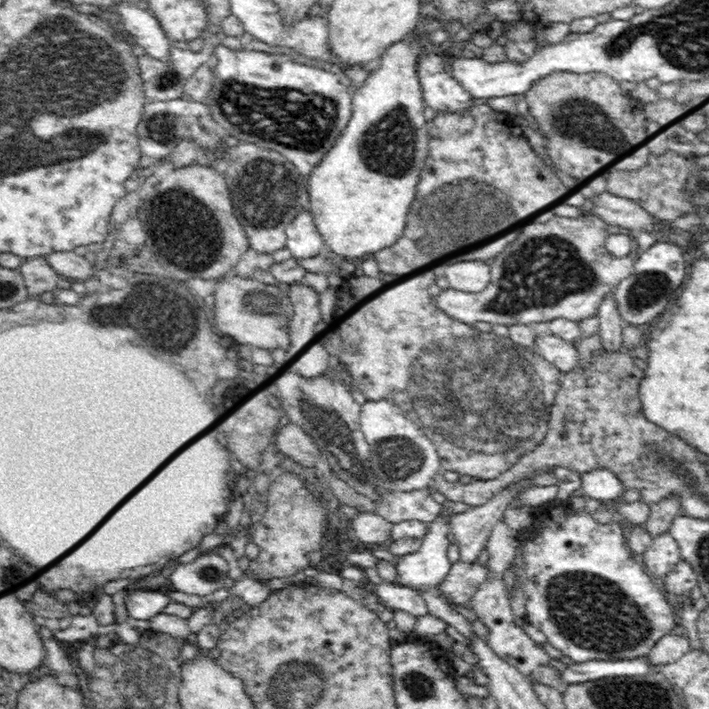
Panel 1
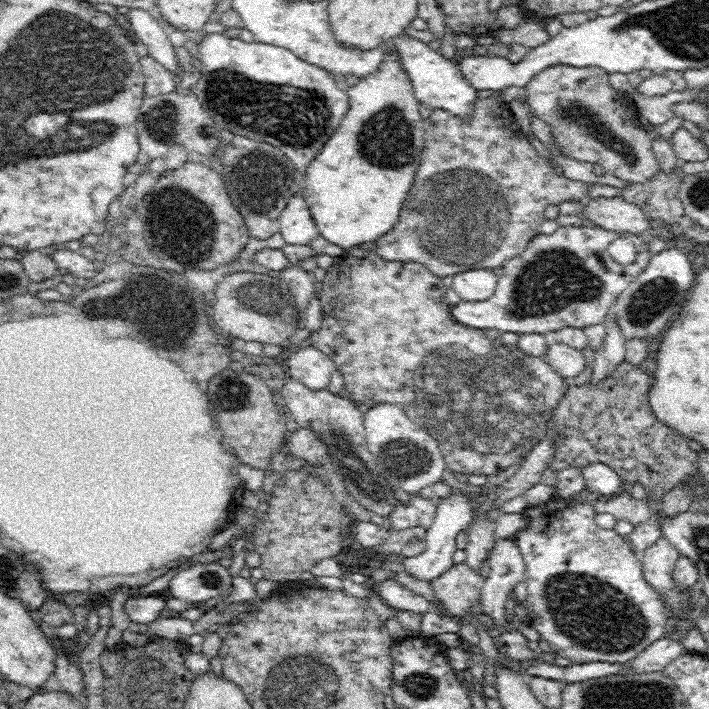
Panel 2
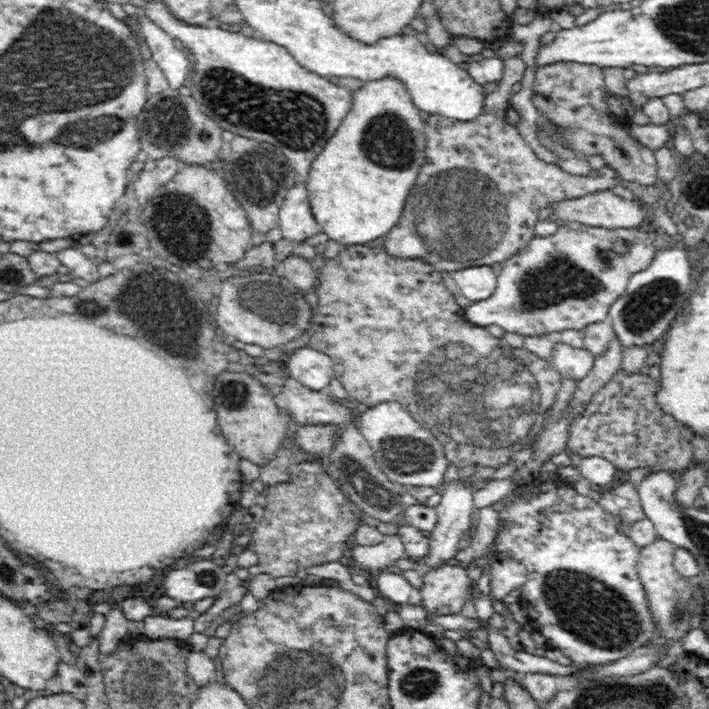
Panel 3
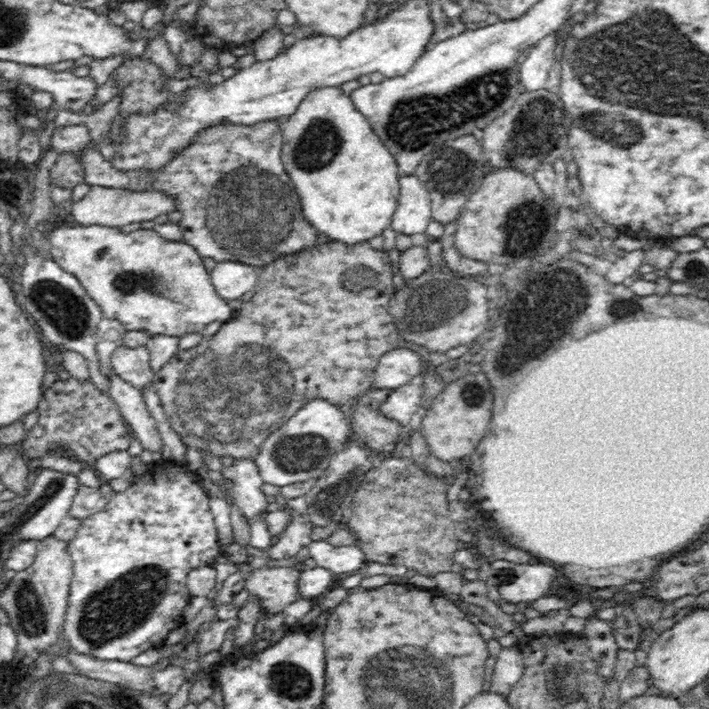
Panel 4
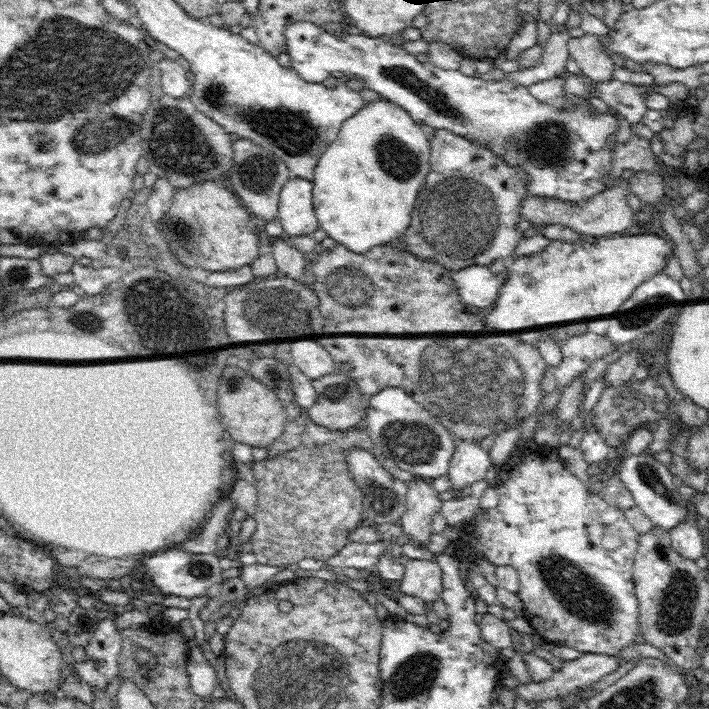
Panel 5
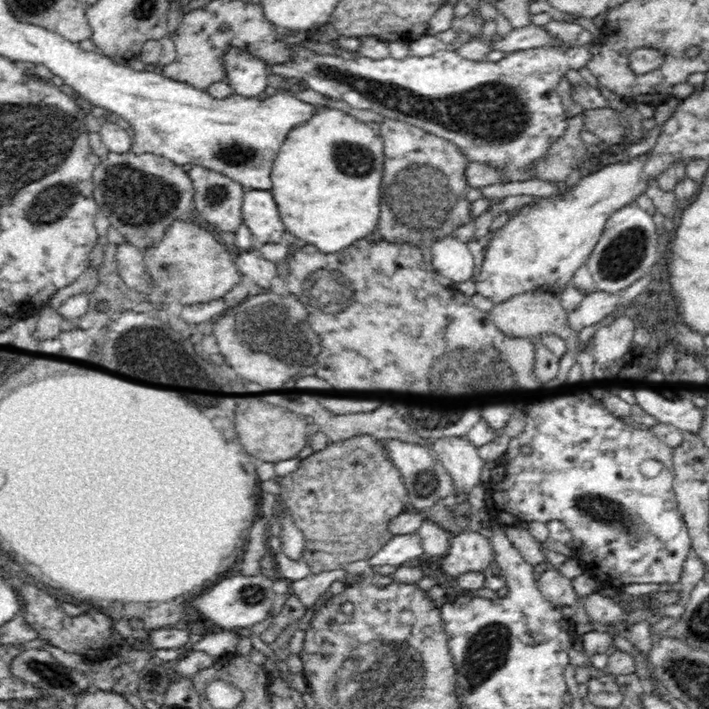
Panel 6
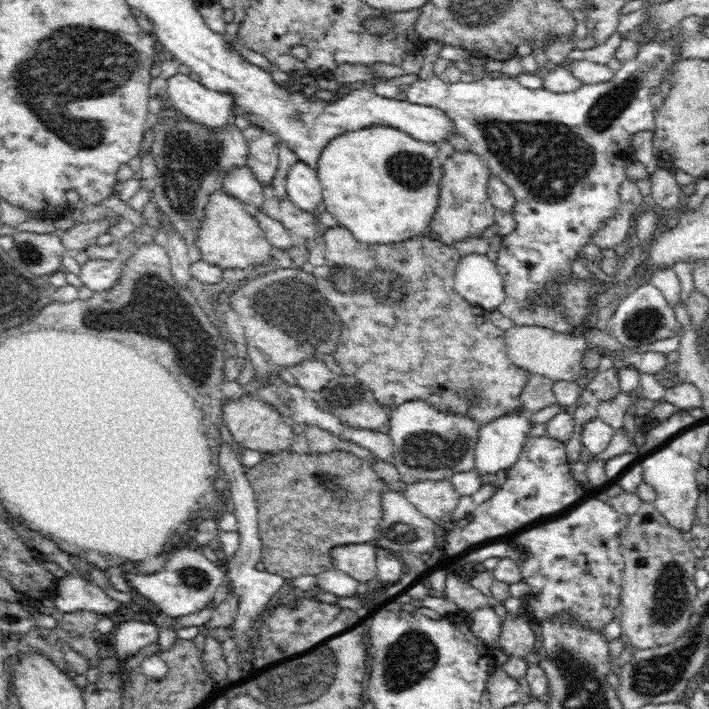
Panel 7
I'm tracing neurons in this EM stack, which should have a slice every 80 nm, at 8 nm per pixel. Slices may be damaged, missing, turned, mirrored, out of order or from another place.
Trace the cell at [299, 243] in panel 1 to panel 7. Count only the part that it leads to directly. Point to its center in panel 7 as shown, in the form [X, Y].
[304, 186]

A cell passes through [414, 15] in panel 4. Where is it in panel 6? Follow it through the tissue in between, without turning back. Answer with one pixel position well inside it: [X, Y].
[508, 114]

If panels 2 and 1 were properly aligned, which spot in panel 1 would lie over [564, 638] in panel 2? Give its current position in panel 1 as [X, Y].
[562, 636]

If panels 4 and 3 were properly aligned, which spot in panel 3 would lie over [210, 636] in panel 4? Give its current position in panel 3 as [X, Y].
[498, 636]

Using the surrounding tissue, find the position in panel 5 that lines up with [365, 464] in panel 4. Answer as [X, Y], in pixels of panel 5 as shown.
[342, 456]

